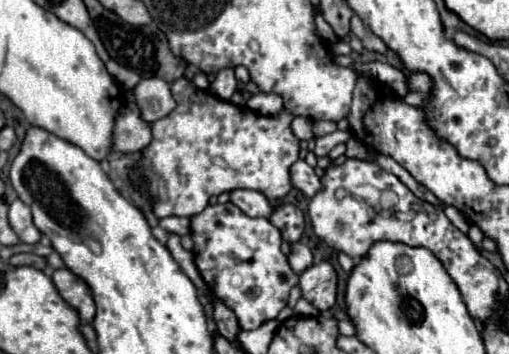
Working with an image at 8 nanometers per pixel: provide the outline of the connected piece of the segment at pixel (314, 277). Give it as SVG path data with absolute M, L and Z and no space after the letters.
M313 263L299 275L301 295L319 311L329 309L337 295L337 273L331 263Z

